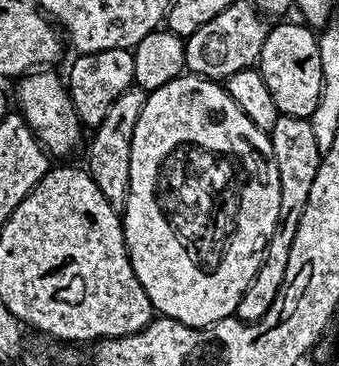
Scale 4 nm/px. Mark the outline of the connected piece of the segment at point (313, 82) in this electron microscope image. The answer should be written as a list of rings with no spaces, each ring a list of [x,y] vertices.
[[[281,21],[276,25],[270,26],[267,37],[263,41],[263,49],[259,60],[259,70],[263,81],[267,81],[267,89],[271,89],[271,98],[275,101],[278,112],[282,115],[290,115],[291,117],[299,117],[300,119],[308,119],[309,116],[315,113],[315,105],[319,105],[319,93],[321,92],[321,54],[319,53],[319,39],[315,34],[314,28],[306,25],[304,22],[296,21],[297,23],[285,23],[289,21]]]

